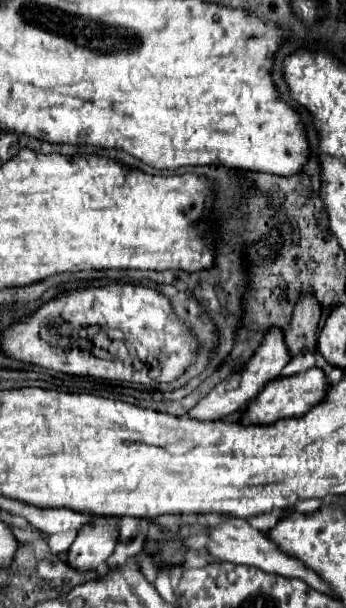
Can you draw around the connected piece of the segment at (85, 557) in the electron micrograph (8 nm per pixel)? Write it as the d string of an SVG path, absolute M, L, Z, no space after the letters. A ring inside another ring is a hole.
M98 518L92 526L86 526L78 532L76 540L68 550L68 564L80 572L98 570L112 556L116 540L118 540L118 518Z

